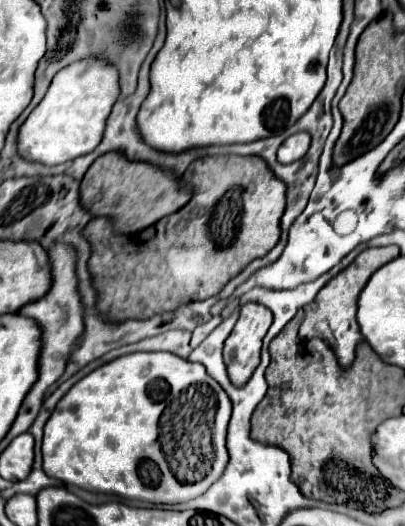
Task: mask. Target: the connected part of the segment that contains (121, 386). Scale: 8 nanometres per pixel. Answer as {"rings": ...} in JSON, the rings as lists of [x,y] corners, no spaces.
{"rings":[[[131,353],[101,365],[75,383],[47,419],[41,447],[43,471],[85,491],[113,493],[149,503],[175,505],[199,497],[221,477],[225,459],[213,457],[201,481],[183,485],[171,477],[155,433],[163,405],[205,377],[207,371],[203,365],[173,353]]]}

